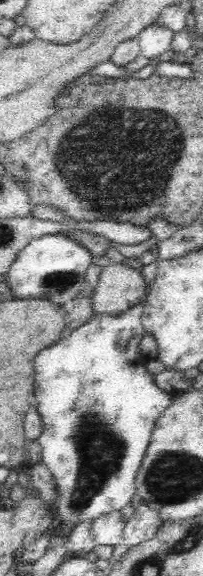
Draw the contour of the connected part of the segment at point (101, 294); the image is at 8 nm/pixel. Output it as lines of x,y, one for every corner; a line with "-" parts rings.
110,264
101,270
93,295
96,312
122,313
145,299
148,289
142,269

